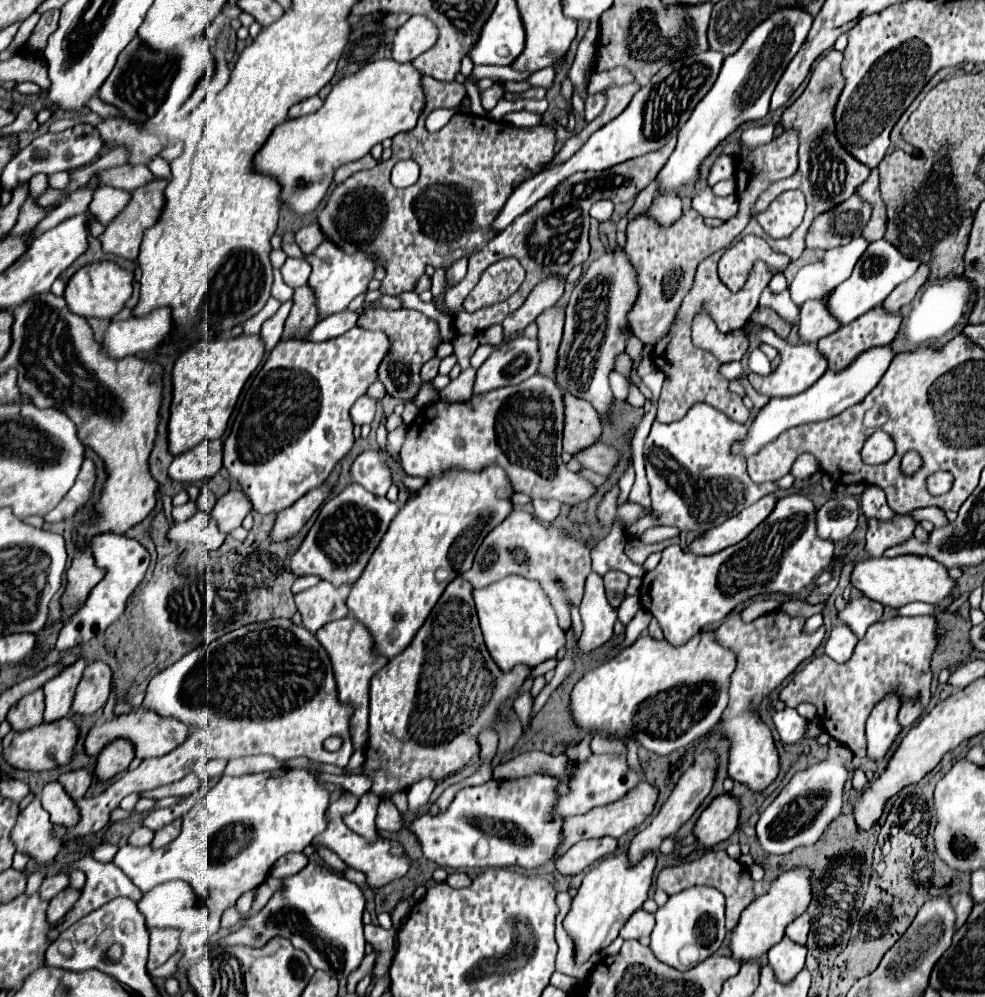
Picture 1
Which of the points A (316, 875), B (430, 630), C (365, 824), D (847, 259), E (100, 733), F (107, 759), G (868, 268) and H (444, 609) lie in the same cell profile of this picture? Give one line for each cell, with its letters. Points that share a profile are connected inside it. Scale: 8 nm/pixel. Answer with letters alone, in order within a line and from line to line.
A
B H
C
D
E
F
G

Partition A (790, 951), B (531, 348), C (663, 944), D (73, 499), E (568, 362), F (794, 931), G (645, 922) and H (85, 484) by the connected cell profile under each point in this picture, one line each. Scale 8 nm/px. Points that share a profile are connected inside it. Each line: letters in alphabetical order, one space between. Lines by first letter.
A
B
C
D H
E
F
G

